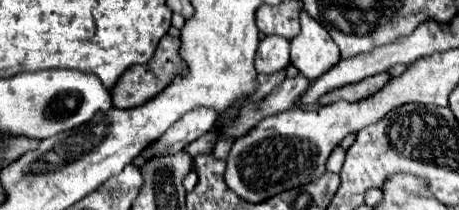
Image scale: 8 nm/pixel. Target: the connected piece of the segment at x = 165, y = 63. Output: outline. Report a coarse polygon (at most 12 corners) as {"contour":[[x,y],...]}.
{"contour":[[165,35],[145,65],[111,91],[113,107],[139,107],[187,75],[179,37]]}

